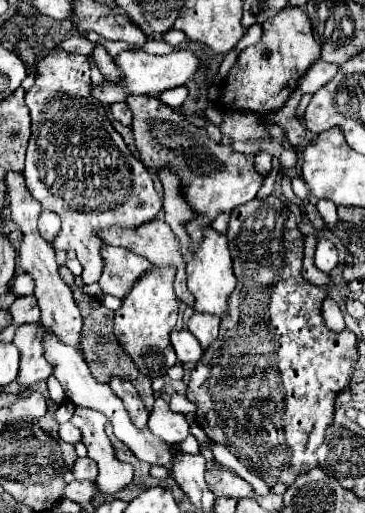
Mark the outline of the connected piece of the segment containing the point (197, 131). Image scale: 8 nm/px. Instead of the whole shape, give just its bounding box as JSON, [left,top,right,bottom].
[127,96,263,250]

